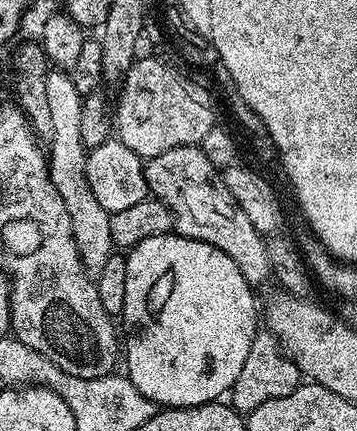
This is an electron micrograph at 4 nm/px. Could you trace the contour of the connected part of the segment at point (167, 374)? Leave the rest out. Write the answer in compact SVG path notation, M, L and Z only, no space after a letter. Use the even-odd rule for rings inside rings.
M177 234L144 238L134 248L129 249L126 256L128 266L128 282L124 285L124 310L120 317L121 327L124 329L124 369L125 375L155 406L162 408L195 408L201 404L212 404L221 401L229 393L240 375L244 362L248 359L248 349L252 347L252 338L260 331L260 308L254 305L255 289L240 274L240 266L224 254L224 250L216 250L216 246L208 246L208 242L200 242L192 238L184 238Z

